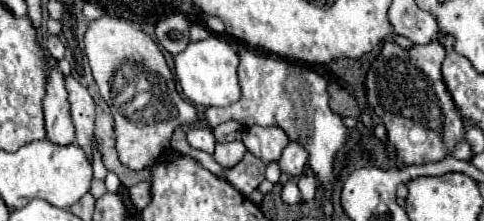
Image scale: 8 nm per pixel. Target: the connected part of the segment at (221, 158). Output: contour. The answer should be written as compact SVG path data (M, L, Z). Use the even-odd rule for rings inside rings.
M231 141L231 143L217 143L215 145L215 161L219 163L219 165L223 165L225 169L231 169L231 167L235 167L239 161L241 161L241 157L245 155L245 145L243 145L243 141Z

